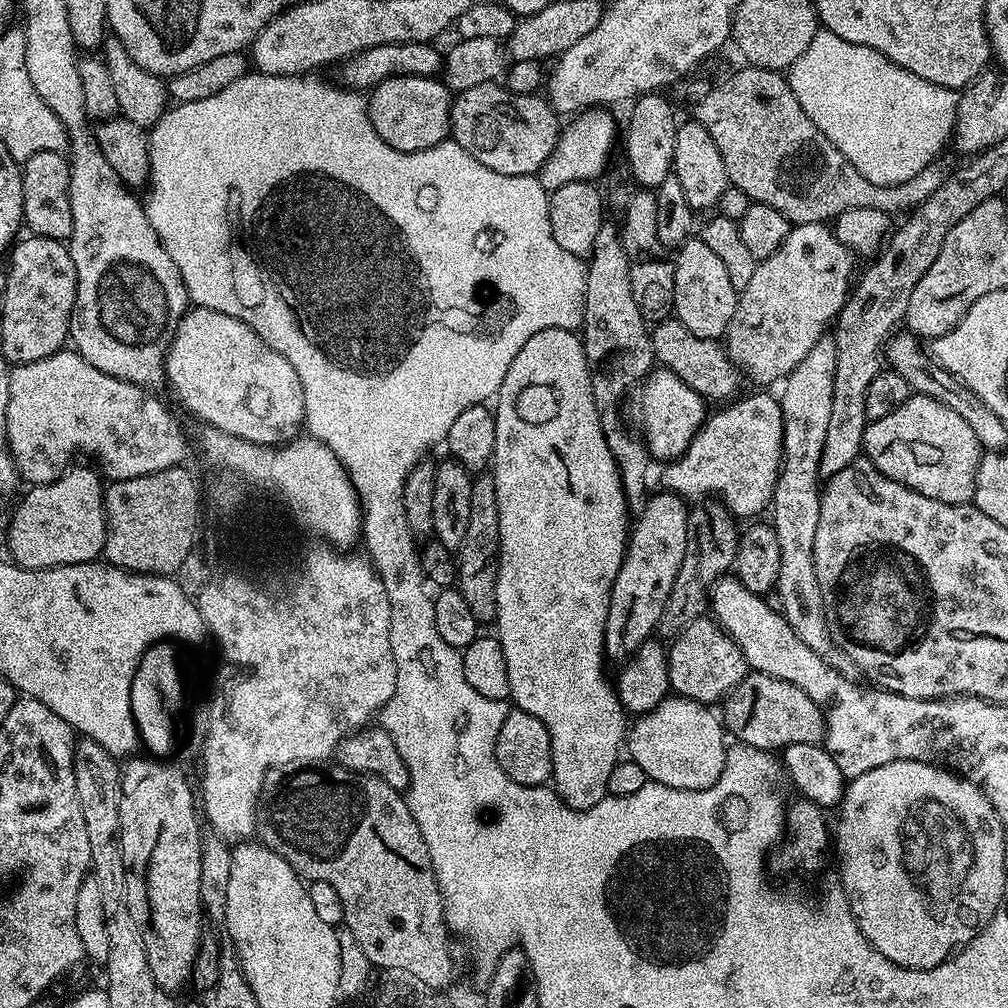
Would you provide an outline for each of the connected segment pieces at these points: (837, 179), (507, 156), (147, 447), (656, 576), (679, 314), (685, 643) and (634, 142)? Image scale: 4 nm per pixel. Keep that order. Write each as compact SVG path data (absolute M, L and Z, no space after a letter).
M743 66L732 72L724 81L713 83L710 94L706 98L695 101L694 118L702 126L706 126L706 134L714 138L714 146L718 146L718 154L722 154L722 162L726 166L729 185L737 188L749 201L766 206L774 206L778 214L786 217L789 225L823 224L835 221L838 214L846 210L882 210L890 218L913 212L946 178L950 175L950 167L944 158L931 160L910 182L898 182L894 186L878 186L870 182L870 178L862 178L848 159L810 122L806 110L794 98L794 90L789 86L785 73L775 68L754 68Z
M493 82L455 93L450 136L466 154L498 174L536 176L559 142L560 120L543 95L512 93L503 83Z
M61 350L50 354L50 358L38 358L38 362L18 364L11 369L10 402L6 402L6 434L8 435L8 450L12 453L12 457L16 463L16 469L20 472L21 477L32 486L37 484L49 484L57 480L60 476L63 476L73 461L75 461L72 459L74 459L79 452L84 456L93 456L93 458L101 464L99 467L103 469L106 476L106 471L108 471L107 479L109 481L129 480L130 478L138 478L146 474L161 472L167 468L178 468L185 463L184 459L188 456L188 440L184 437L184 432L180 429L179 422L172 417L171 410L156 397L156 394L153 394L147 388L140 388L137 384L119 380L117 376L102 374L102 370L90 366L90 362L86 362L86 358L82 358L79 352L75 350Z
M660 490L657 496L649 495L644 501L644 509L635 517L630 528L628 546L624 553L624 561L618 570L618 578L614 578L614 586L610 594L610 606L606 614L606 634L604 650L617 662L632 655L642 642L646 642L657 631L662 610L666 606L666 598L670 598L670 586L674 586L674 578L678 578L678 570L682 566L682 558L686 554L686 522L689 505L675 492Z
M689 238L679 245L677 256L674 256L674 298L672 306L675 319L679 320L690 334L698 338L719 341L727 333L730 322L734 318L734 310L738 299L738 289L734 282L730 282L730 273L726 271L726 265L718 259L718 254L706 246L706 242L699 238Z
M701 618L688 624L668 648L669 689L677 696L685 696L707 706L719 705L749 671L742 650L712 618Z
M659 91L636 97L631 108L628 133L624 136L624 152L628 155L628 168L632 171L630 176L641 189L655 190L667 176L673 175L674 138L678 127L676 112L671 102Z

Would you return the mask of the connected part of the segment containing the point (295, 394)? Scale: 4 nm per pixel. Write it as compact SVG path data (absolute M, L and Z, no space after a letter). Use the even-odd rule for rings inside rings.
M189 307L180 320L176 336L172 339L172 347L168 349L164 370L167 383L172 383L185 410L204 420L200 422L207 427L269 446L283 446L297 439L305 427L302 382L294 366L290 366L290 362L286 362L278 350L266 346L266 342L262 342L262 338L258 338L258 334L254 334L246 322L230 318L230 314L209 308Z

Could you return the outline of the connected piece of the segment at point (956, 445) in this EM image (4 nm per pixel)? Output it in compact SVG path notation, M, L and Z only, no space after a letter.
M913 394L902 406L864 425L862 452L886 478L947 504L969 503L982 449L974 430L940 400Z

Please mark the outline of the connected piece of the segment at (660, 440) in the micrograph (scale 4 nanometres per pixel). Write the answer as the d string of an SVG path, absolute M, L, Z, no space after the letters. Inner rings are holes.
M657 367L640 381L635 389L636 401L632 404L635 427L648 447L648 455L653 461L671 462L677 460L690 446L696 432L706 419L706 401L699 396L678 374ZM637 391L637 392L636 392ZM640 427L640 428L639 428Z

